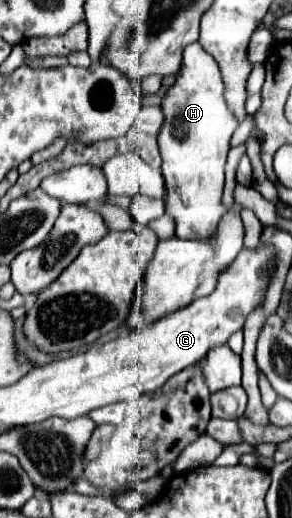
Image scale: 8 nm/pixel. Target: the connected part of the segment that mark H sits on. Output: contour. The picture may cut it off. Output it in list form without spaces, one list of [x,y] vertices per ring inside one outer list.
[[[191,43],[183,51],[183,63],[175,75],[175,83],[165,91],[161,111],[163,127],[159,131],[159,149],[163,157],[163,177],[167,185],[165,211],[177,223],[181,239],[211,239],[219,219],[227,211],[221,205],[225,161],[229,139],[241,125],[235,111],[223,99],[223,77],[215,59],[203,51],[201,43]]]

